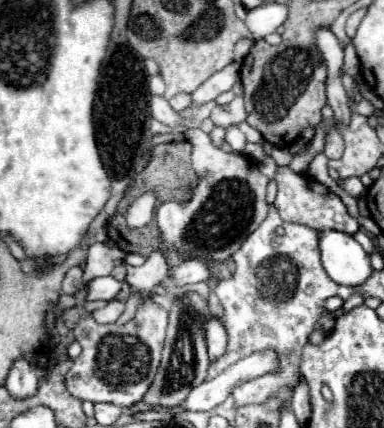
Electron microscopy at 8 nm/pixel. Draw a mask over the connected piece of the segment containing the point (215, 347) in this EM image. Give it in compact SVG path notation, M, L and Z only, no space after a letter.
M209 317L207 325L205 325L205 333L207 333L209 361L223 357L223 353L227 349L227 331L225 331L223 321L219 317Z

